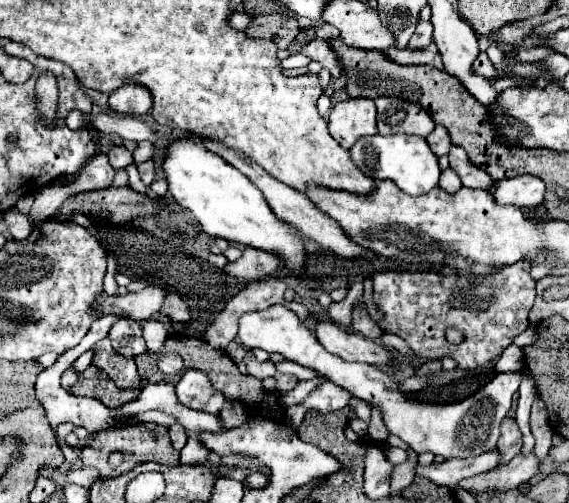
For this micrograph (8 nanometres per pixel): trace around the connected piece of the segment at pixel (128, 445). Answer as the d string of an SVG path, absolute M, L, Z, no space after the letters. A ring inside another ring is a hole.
M138 423L134 427L128 427L128 429L108 429L104 431L104 441L102 441L102 449L94 449L94 453L82 453L80 459L84 465L92 465L100 471L102 477L118 477L130 469L134 469L136 465L144 463L144 461L158 461L158 463L164 463L164 465L178 465L178 453L174 453L172 445L170 445L170 437L168 437L168 429L162 427L162 425L156 425L154 431L146 429L146 427L152 427L152 425L144 425L144 423ZM110 451L122 451L126 455L126 461L124 465L120 465L118 469L110 469L108 467L108 455Z

